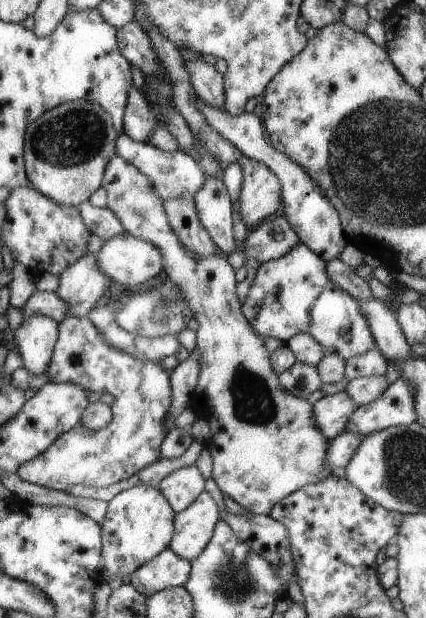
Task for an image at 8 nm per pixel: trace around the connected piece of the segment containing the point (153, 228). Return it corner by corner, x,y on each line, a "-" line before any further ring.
118,155
112,156
102,173
101,186
107,194
108,207
120,220
120,226
126,233
148,240
158,248
162,256
167,279
180,288
180,296
192,310
192,316
198,323
196,329
196,346
198,348
198,376
192,392
191,410
197,418
206,420
210,427
211,477
222,495
234,500
247,512
256,515
268,515
273,504
281,498
302,488
304,484
316,484
333,474
322,462
328,439
320,434
320,430
312,424
312,404
302,398
288,394
278,380
278,374
272,372
270,352
264,346
260,336
245,320
241,311
240,300
236,297
234,285
234,268
228,264
220,252
198,256
196,252
184,248
176,234
172,232
166,218
160,198
152,192
152,184
146,176
141,175
128,162

